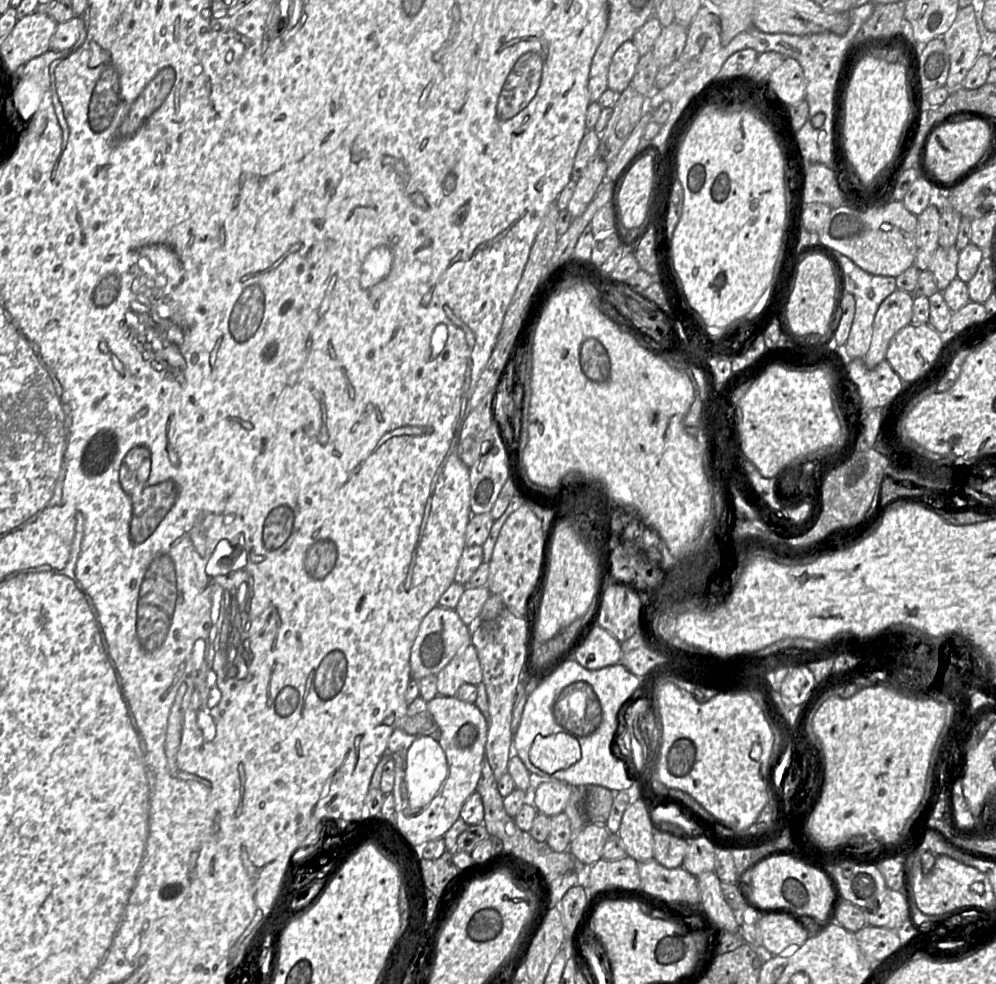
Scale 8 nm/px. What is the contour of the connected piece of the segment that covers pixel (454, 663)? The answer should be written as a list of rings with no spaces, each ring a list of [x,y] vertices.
[[[470,644],[457,652],[453,659],[436,675],[437,693],[456,697],[463,684],[477,686],[482,682],[482,671],[477,651]]]

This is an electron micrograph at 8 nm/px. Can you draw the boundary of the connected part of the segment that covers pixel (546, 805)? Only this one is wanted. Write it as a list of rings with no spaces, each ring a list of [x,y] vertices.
[[[545,781],[532,793],[532,804],[538,813],[552,817],[564,811],[572,791],[573,786],[562,781]]]

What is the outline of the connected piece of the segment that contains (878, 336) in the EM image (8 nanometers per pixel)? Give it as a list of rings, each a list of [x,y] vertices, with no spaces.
[[[896,289],[880,304],[873,322],[870,348],[864,356],[868,369],[874,369],[886,359],[892,337],[911,322],[913,300],[911,293]]]

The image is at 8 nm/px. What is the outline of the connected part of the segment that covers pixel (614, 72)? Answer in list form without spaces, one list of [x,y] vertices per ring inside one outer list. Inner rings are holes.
[[[631,40],[622,43],[614,53],[608,70],[608,88],[623,92],[631,83],[640,54]]]

